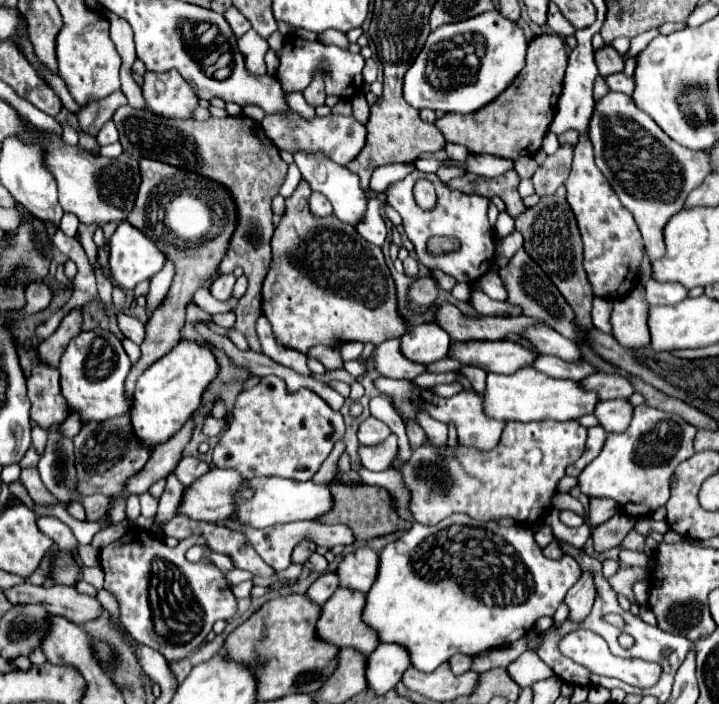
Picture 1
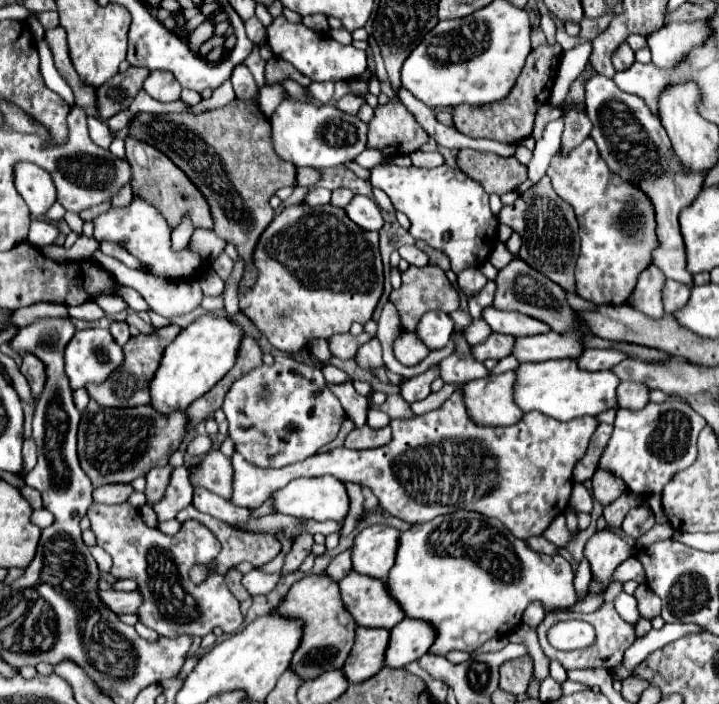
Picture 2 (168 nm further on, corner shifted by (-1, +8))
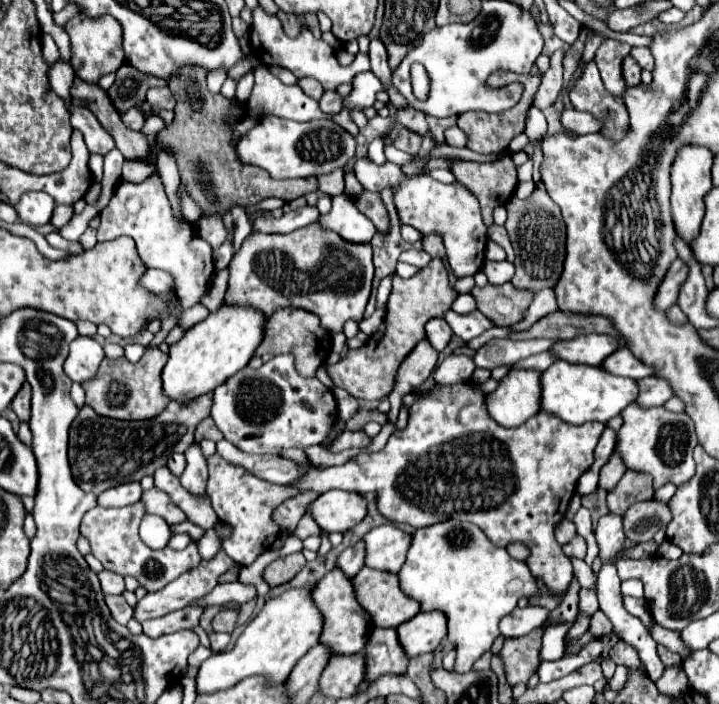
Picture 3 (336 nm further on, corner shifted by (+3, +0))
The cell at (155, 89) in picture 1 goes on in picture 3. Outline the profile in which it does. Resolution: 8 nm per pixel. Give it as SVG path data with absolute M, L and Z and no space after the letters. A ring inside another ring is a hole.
M160 87L160 89L150 89L146 95L146 101L154 107L154 111L160 109L174 109L174 97L170 95L168 87Z

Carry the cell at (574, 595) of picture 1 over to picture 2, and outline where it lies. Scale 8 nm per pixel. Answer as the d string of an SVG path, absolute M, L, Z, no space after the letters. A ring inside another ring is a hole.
M598 531L584 547L584 557L590 563L592 581L604 583L612 577L614 569L626 561L630 547L614 531Z

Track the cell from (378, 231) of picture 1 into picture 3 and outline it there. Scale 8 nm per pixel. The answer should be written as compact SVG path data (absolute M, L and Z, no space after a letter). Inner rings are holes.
M346 195L332 197L330 213L320 215L318 223L328 231L338 233L348 243L370 243L376 233L374 223L364 213L360 213Z

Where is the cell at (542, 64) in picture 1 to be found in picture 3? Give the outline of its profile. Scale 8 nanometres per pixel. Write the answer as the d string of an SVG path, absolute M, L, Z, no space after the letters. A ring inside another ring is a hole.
M496 71L488 77L488 85L490 87L504 87L512 81L520 81L524 83L524 95L522 99L518 101L518 105L514 109L508 109L508 111L502 111L502 113L496 113L496 115L490 115L490 113L476 113L476 111L470 111L470 113L462 113L458 117L458 127L462 131L466 131L468 135L468 149L472 151L478 151L478 153L498 153L502 149L506 149L506 145L510 143L510 139L518 133L524 131L524 117L526 117L526 111L528 107L532 107L532 101L534 101L534 93L540 85L540 75L518 75L518 73L512 73L512 71Z

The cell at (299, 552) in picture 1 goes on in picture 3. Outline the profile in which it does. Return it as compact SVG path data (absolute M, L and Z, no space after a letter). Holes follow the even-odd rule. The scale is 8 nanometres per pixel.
M294 553L294 555L288 555L284 559L278 559L274 563L270 563L262 577L264 581L270 585L270 587L276 587L276 585L282 585L282 583L288 583L302 567L306 565L306 559L302 553Z

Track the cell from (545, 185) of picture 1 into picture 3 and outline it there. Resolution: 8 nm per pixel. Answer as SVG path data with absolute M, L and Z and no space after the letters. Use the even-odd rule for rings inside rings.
M566 109L562 113L562 125L568 133L576 133L576 135L586 135L586 133L598 133L602 129L602 121L594 119L590 113L582 113L582 111L574 111L574 109Z

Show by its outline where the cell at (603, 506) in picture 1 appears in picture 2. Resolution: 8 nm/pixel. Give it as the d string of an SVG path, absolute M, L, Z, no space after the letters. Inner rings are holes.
M596 471L592 477L592 495L600 505L610 505L624 493L626 485L622 479L616 479L614 475L608 475L608 471Z

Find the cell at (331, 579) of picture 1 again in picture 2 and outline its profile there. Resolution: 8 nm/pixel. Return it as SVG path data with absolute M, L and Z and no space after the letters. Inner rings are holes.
M348 549L348 551L344 551L344 553L340 553L340 555L336 555L336 557L332 559L332 563L326 567L324 575L328 575L330 579L340 581L340 579L346 577L350 571L352 571L352 567L350 567L350 549Z

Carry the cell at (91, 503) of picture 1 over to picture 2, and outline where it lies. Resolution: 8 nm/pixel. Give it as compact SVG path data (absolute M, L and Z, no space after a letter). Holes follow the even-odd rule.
M102 485L94 489L94 503L118 505L118 503L124 503L132 491L134 491L132 485Z

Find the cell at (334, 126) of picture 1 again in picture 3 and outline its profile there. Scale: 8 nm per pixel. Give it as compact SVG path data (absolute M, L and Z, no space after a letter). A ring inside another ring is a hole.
M262 115L260 121L240 137L236 153L240 163L258 165L274 179L298 179L310 175L324 175L344 167L356 151L354 137L330 119L314 119L306 123Z

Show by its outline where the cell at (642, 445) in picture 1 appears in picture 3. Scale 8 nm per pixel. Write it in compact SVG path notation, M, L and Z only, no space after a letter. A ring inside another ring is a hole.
M638 403L628 405L622 411L624 425L618 431L616 449L620 451L628 469L650 473L654 477L654 489L662 487L664 483L682 485L694 475L694 459L692 449L698 445L696 431L692 419L682 413L666 411L664 407L640 407Z

